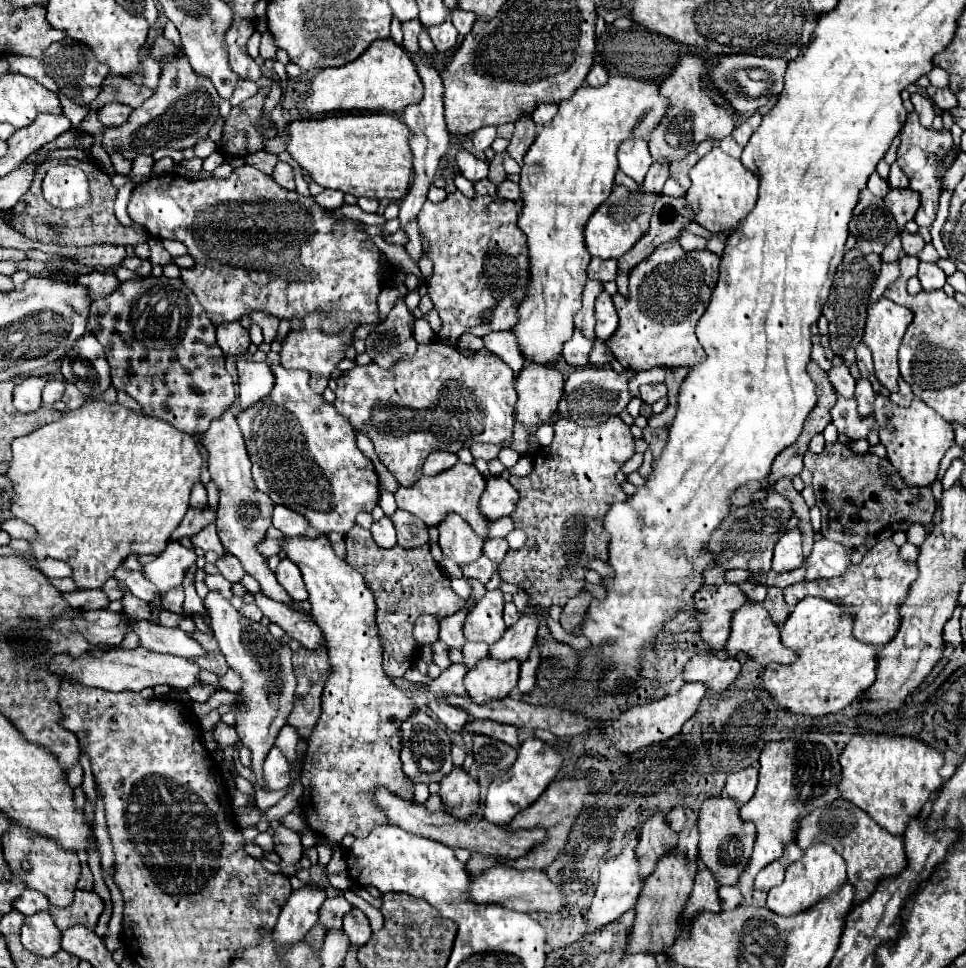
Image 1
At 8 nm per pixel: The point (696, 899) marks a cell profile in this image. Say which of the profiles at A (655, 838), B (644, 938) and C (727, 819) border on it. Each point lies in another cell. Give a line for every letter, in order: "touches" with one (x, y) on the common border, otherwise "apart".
A: apart
B: touches (690, 893)
C: touches (711, 873)

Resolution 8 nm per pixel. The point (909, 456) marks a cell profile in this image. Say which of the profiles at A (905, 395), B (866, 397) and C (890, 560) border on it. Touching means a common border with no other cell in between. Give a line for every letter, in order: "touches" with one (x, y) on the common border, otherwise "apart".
A: touches (900, 405)
B: touches (873, 405)
C: apart

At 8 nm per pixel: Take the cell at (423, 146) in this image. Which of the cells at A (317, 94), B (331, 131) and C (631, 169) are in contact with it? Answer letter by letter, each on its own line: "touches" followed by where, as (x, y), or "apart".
A: touches (422, 85)
B: touches (410, 152)
C: apart

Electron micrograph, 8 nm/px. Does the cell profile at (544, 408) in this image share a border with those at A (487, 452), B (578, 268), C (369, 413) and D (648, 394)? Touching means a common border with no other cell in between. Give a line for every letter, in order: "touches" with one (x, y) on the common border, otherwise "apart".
A: apart
B: touches (539, 363)
C: touches (516, 400)
D: apart

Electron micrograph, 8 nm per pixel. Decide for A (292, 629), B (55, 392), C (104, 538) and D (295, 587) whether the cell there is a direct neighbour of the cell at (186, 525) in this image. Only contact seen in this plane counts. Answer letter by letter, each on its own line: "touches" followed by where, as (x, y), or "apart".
A: apart
B: apart
C: touches (178, 523)
D: apart

